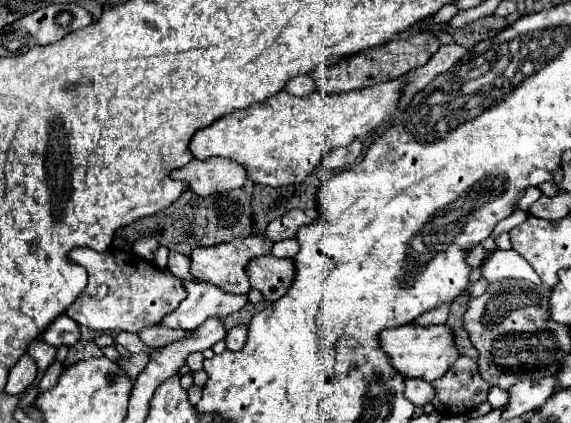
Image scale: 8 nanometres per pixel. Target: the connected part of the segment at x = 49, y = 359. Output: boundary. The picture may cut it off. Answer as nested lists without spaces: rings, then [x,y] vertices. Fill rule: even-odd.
[[[31,341],[31,345],[29,345],[27,351],[29,351],[29,355],[37,361],[38,375],[33,384],[38,385],[41,377],[43,377],[45,373],[45,369],[53,363],[57,349],[51,347],[51,345],[47,345],[47,343],[43,343],[43,341]]]

